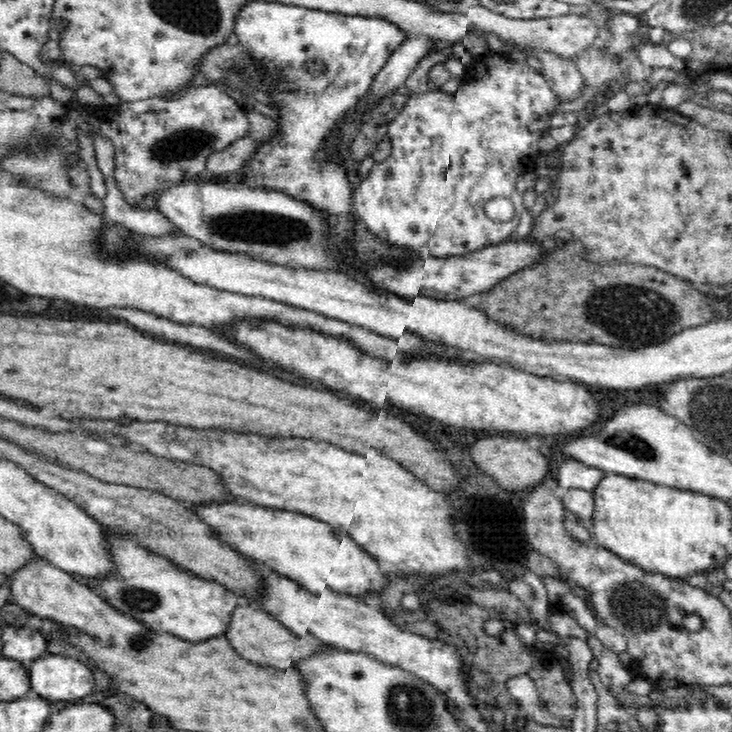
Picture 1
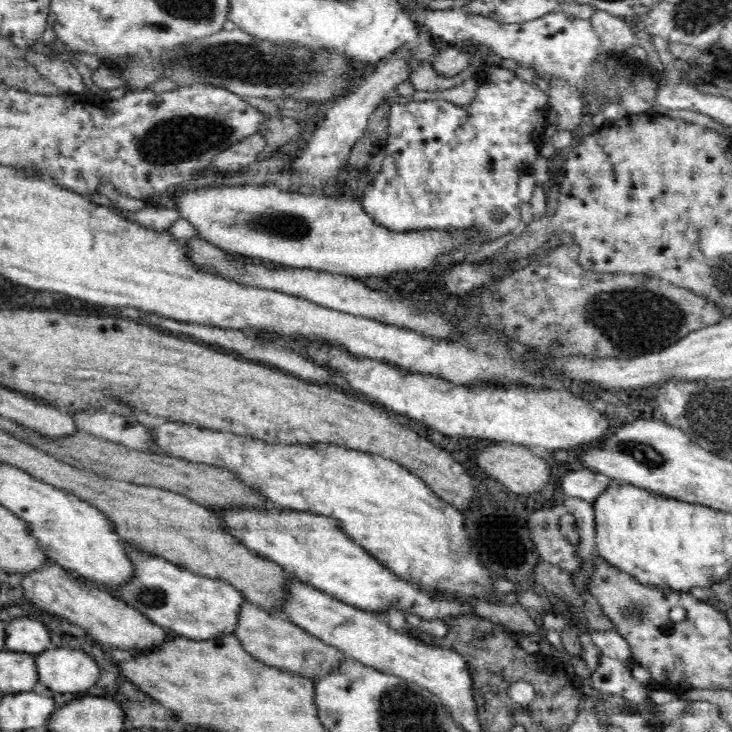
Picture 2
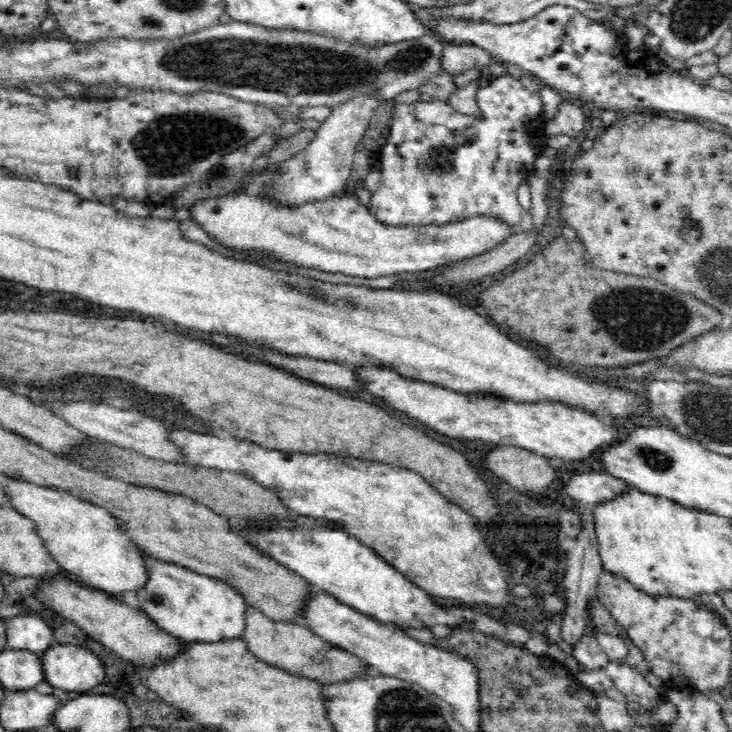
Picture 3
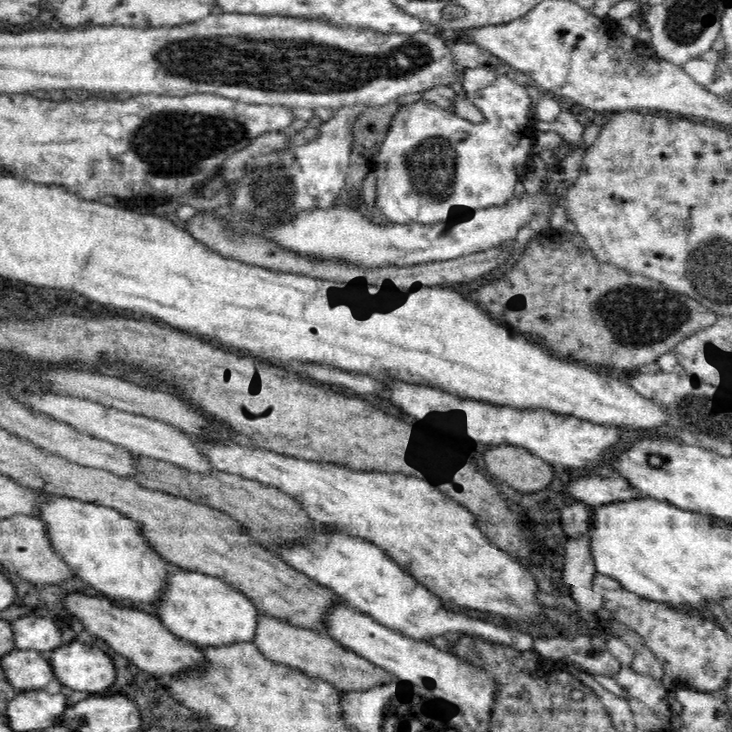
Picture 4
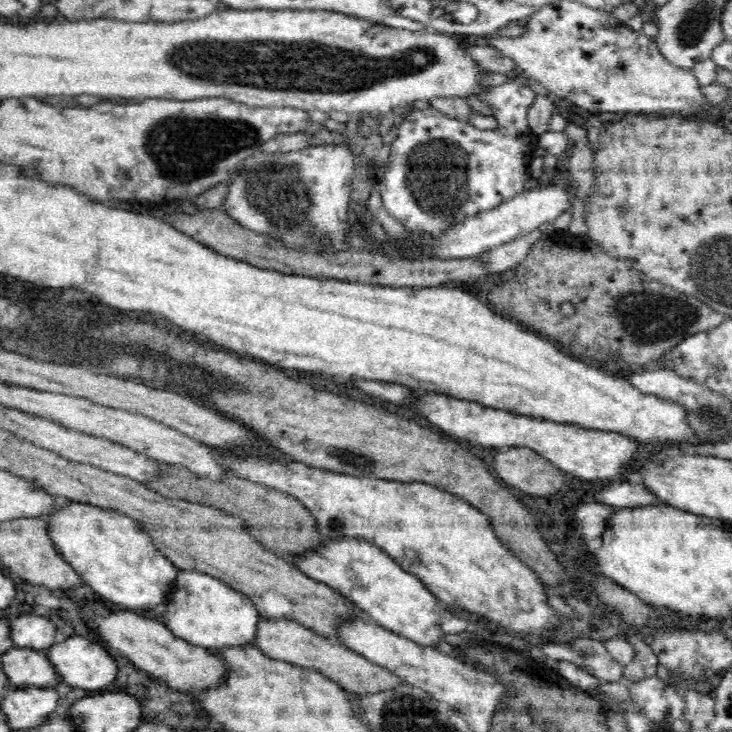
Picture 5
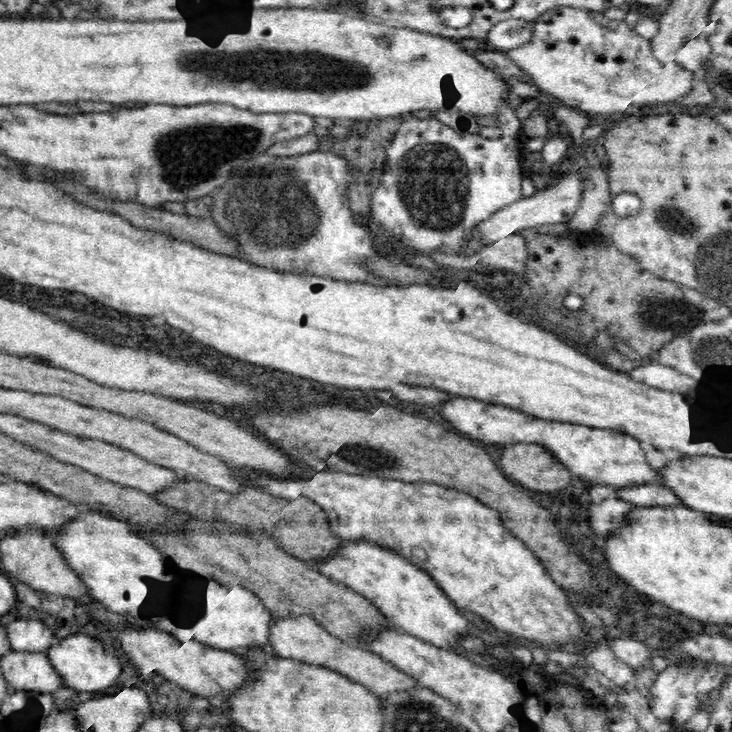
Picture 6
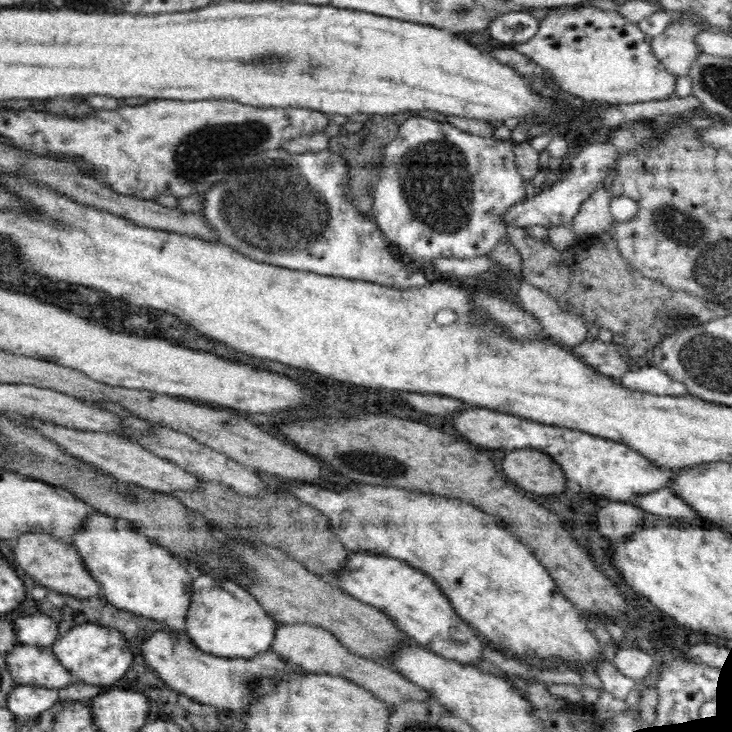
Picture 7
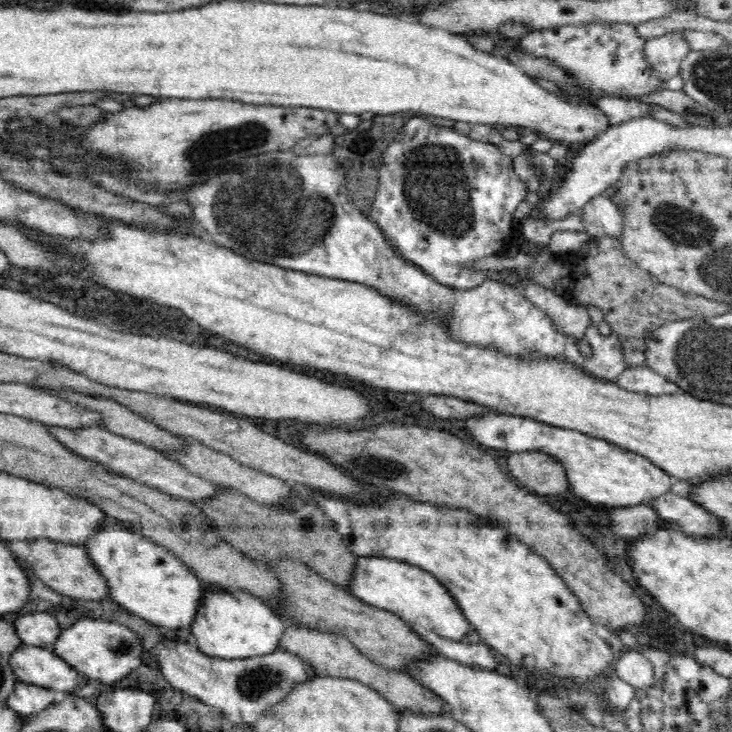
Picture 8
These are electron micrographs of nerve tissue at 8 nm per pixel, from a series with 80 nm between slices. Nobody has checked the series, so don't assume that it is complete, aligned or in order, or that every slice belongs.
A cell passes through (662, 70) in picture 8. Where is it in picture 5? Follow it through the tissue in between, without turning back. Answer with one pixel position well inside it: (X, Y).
(690, 25)

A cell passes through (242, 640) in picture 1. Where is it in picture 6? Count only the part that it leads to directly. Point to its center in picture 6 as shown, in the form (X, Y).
(304, 639)

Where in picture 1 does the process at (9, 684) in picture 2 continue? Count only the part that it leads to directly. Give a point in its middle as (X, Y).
(4, 679)

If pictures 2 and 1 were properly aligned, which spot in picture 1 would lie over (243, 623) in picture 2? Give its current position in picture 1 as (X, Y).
(242, 628)

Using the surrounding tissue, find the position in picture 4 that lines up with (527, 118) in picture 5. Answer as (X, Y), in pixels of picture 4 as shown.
(522, 116)

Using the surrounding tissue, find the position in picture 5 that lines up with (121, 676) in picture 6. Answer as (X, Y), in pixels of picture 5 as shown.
(125, 672)

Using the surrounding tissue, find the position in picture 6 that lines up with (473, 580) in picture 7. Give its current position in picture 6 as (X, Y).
(477, 576)

